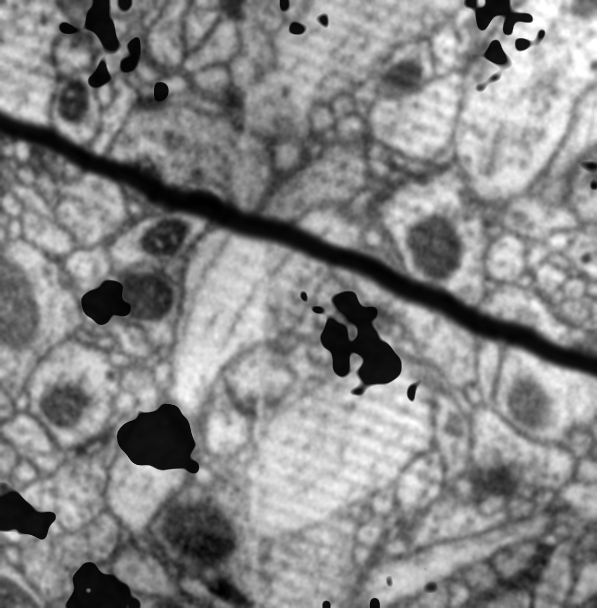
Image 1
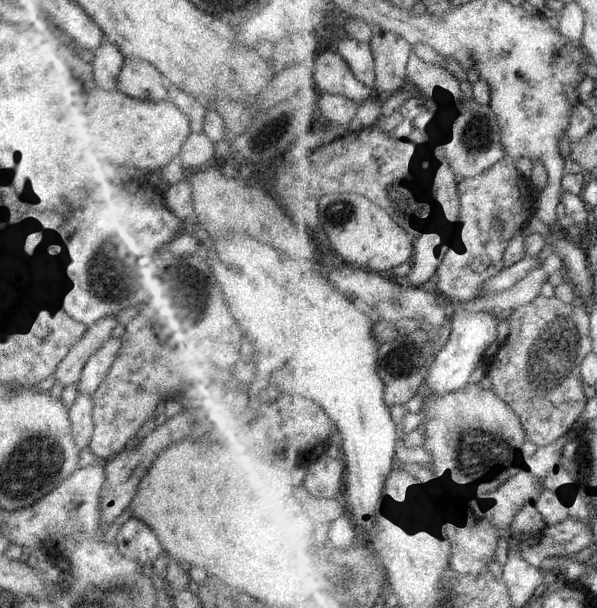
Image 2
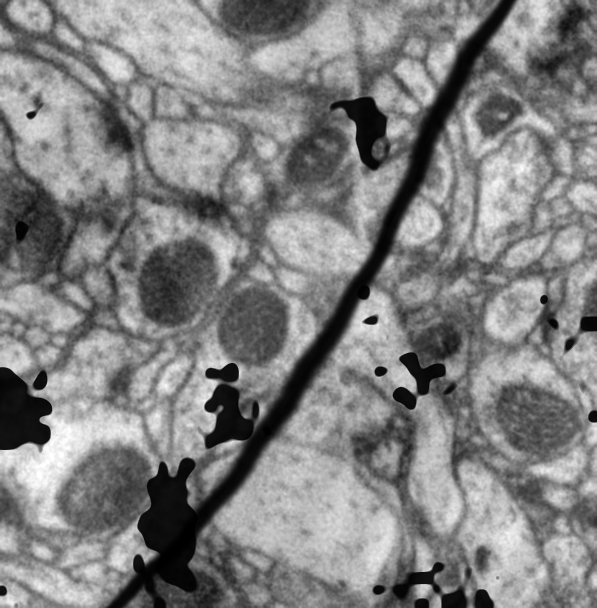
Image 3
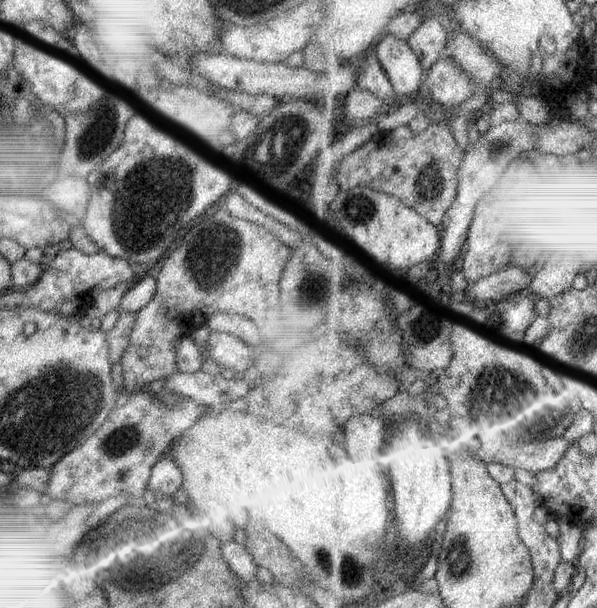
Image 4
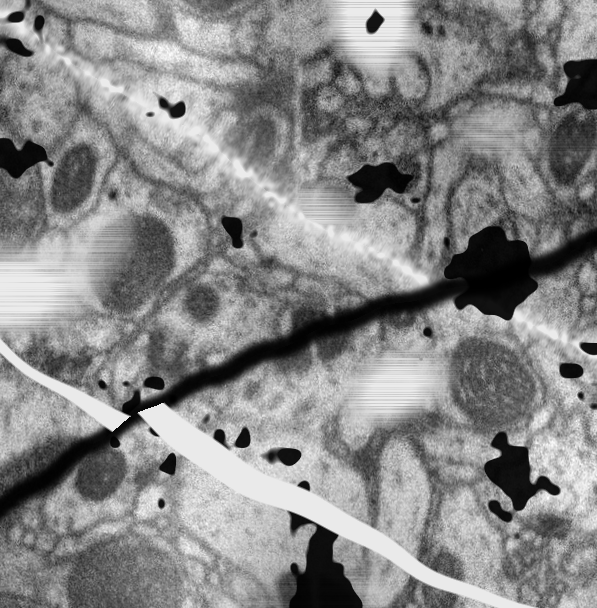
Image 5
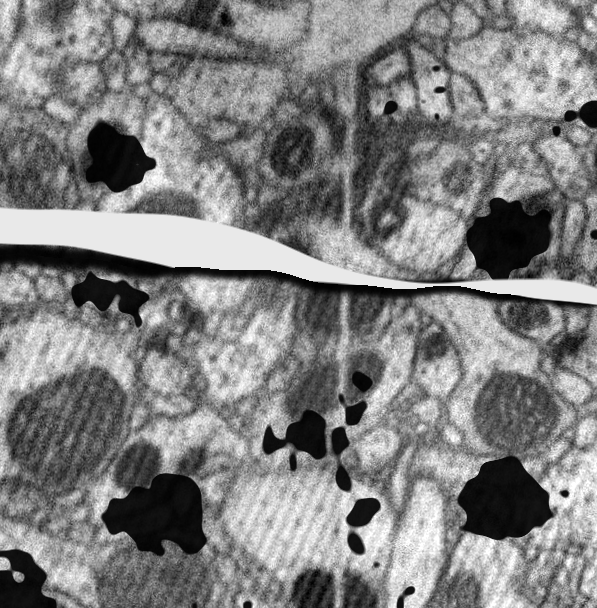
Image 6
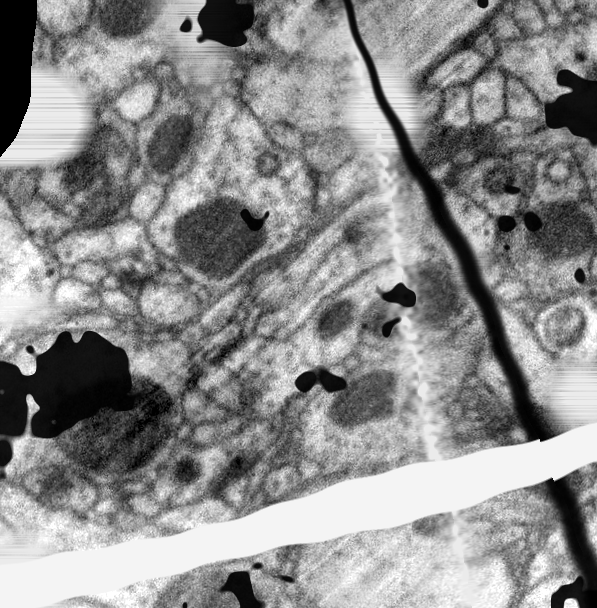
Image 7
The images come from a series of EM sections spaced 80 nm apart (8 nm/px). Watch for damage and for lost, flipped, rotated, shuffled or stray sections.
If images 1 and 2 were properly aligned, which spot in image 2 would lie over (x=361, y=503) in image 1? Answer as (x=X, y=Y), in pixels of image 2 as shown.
(x=195, y=565)

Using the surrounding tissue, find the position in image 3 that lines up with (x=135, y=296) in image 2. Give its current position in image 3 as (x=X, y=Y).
(x=194, y=313)

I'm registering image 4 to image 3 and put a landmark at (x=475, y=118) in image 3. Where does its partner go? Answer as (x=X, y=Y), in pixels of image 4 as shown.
(x=485, y=140)

